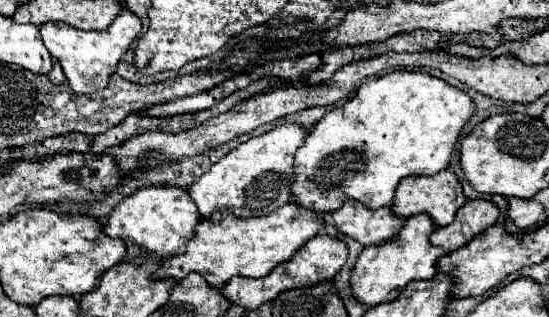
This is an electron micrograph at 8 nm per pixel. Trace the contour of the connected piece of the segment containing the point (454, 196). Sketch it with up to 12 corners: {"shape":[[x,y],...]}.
{"shape":[[442,170],[406,176],[394,196],[398,216],[430,214],[446,226],[466,204],[460,180]]}

